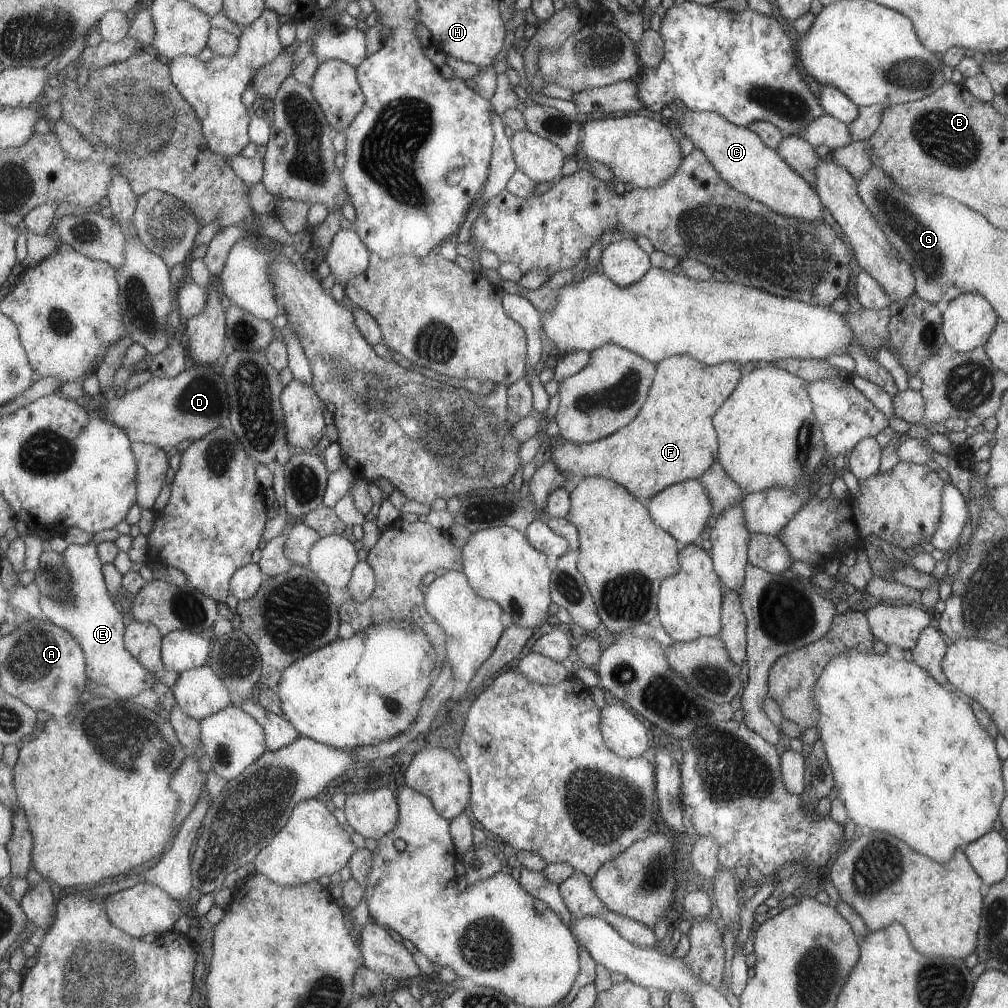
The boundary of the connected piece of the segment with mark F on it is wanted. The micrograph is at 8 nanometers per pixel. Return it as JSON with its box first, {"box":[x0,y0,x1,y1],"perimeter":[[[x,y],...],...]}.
{"box":[550,354,743,498],"perimeter":[[[687,354],[671,355],[656,363],[655,386],[647,394],[647,406],[621,429],[601,440],[573,443],[565,440],[551,444],[550,458],[567,478],[563,490],[579,479],[601,477],[626,487],[635,498],[648,498],[667,486],[687,479],[698,479],[718,456],[718,436],[713,416],[722,402],[734,392],[743,368],[722,362],[706,365]]]}

